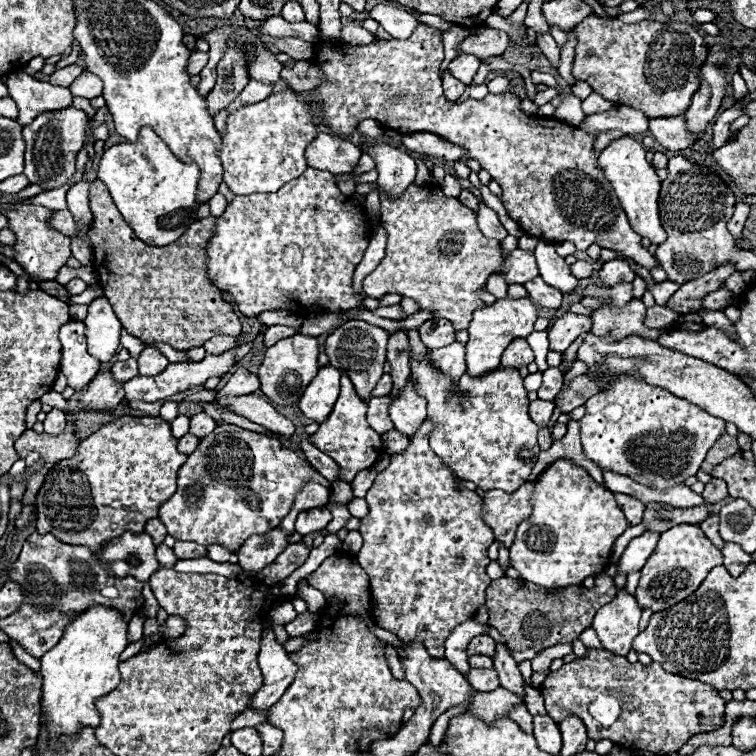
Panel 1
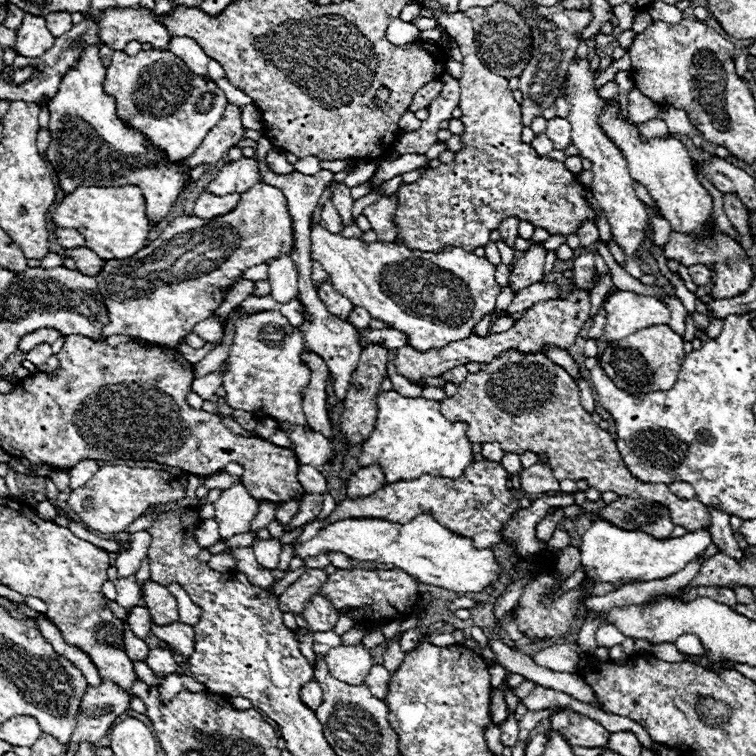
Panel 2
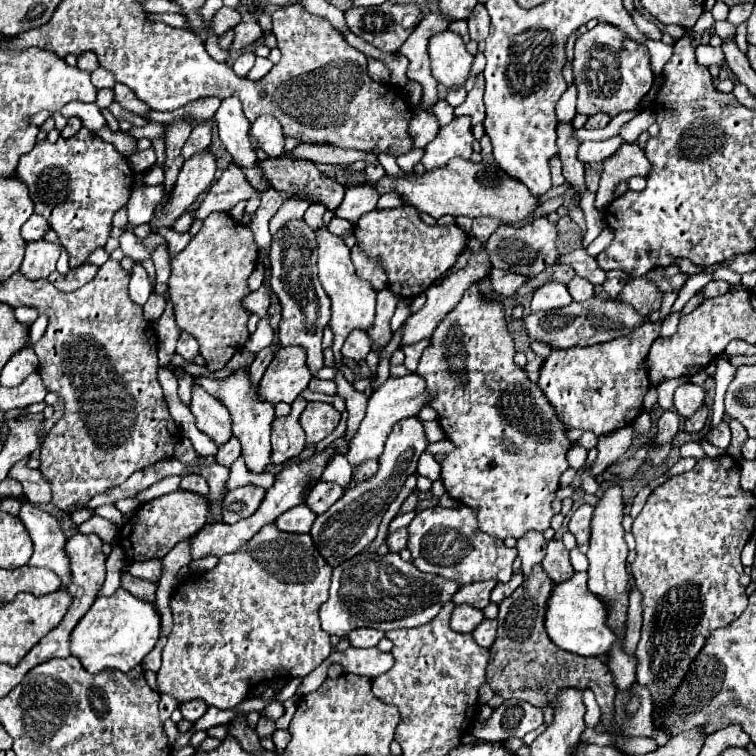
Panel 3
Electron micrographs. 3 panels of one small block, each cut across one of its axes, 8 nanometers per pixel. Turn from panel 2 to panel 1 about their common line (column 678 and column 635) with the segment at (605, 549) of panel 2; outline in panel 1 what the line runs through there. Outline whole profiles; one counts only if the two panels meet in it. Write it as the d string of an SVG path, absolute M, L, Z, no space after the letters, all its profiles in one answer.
M644 532L642 536L632 538L618 562L618 572L642 570L642 566L646 564L646 560L650 558L658 544L658 536L660 536L658 532Z

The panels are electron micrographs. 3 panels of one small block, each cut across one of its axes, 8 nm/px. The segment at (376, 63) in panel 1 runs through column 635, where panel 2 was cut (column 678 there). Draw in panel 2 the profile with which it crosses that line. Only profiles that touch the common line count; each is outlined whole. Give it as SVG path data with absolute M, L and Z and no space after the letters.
M714 228L704 232L704 236L700 240L694 240L690 234L684 234L684 232L670 232L670 240L668 244L664 246L664 254L666 258L674 258L686 266L692 266L694 262L702 262L706 266L710 266L710 270L714 272L714 286L712 286L712 296L714 298L732 298L732 296L738 296L742 294L744 290L750 288L752 284L752 278L754 278L754 272L752 272L752 266L748 264L748 256L746 252L740 248L740 244L730 238L728 234L724 232L716 232Z

